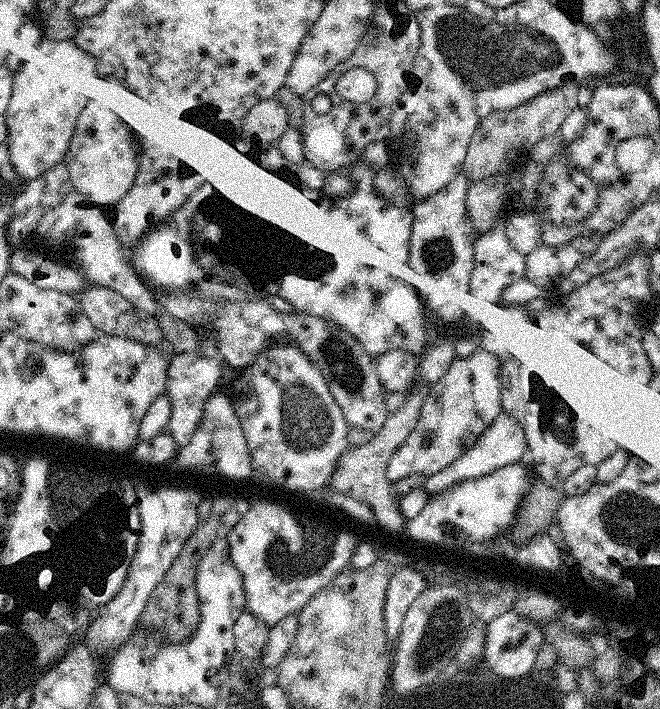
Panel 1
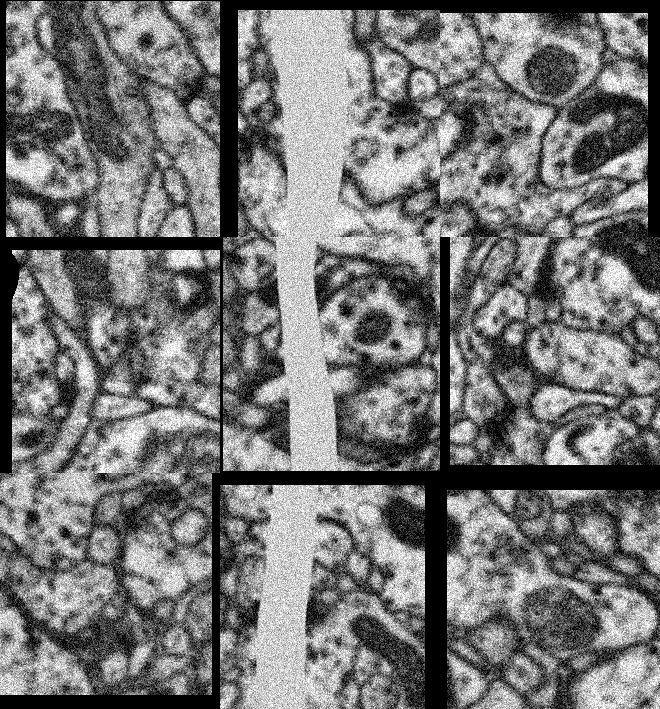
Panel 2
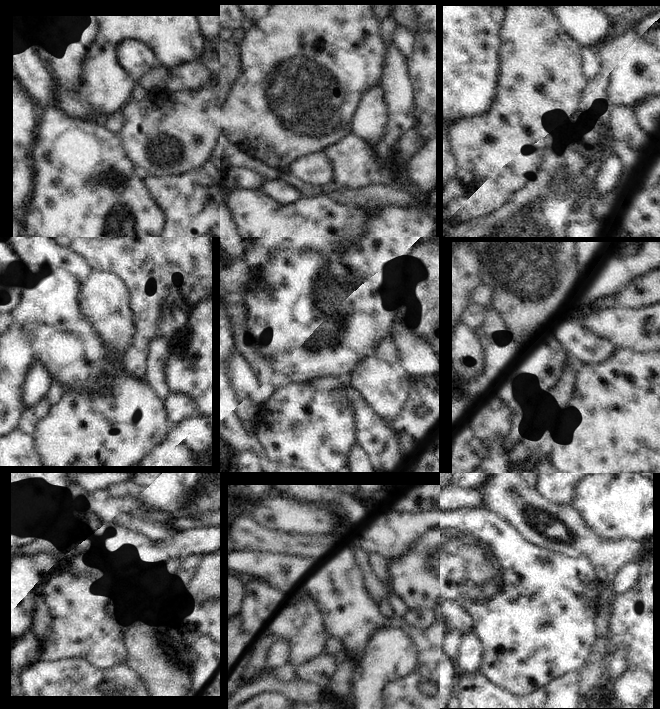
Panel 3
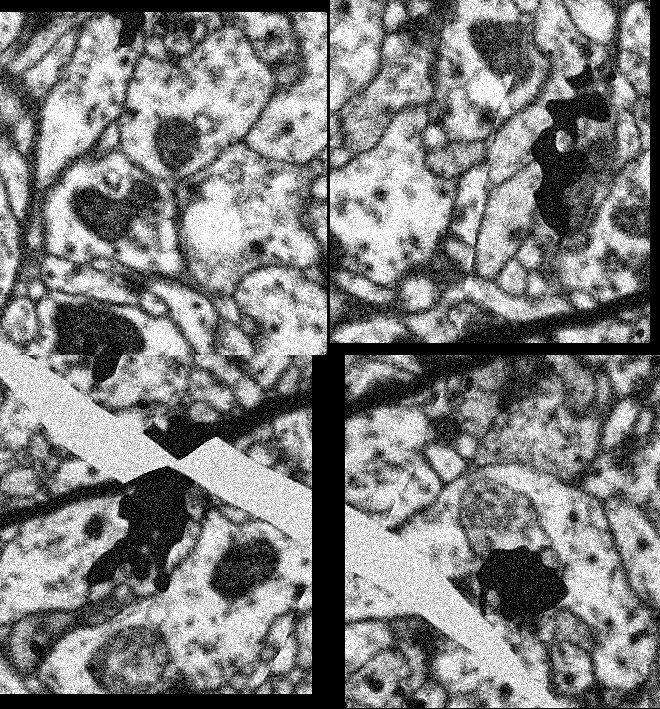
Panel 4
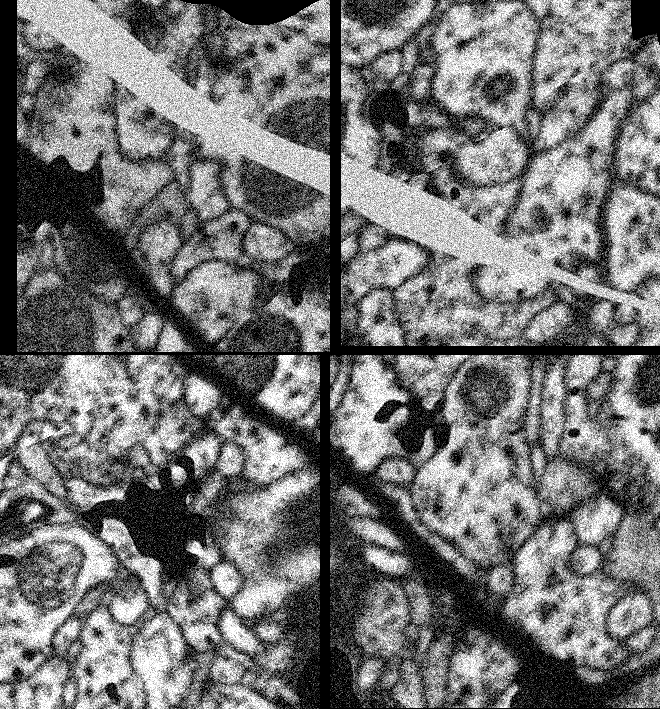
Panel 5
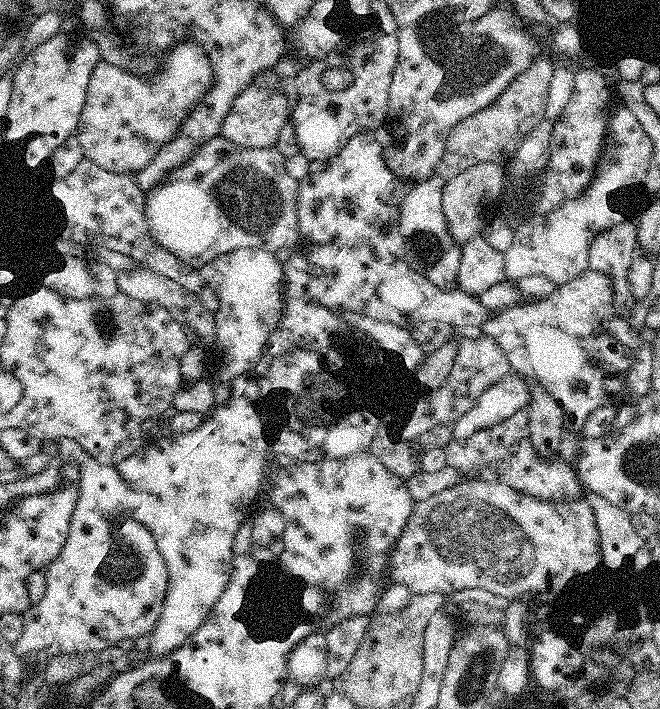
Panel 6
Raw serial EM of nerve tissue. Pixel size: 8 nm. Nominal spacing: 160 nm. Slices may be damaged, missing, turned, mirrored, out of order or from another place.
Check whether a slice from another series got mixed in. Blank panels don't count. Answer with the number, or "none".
none

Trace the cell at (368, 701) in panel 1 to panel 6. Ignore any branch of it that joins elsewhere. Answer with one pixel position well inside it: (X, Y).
(382, 680)

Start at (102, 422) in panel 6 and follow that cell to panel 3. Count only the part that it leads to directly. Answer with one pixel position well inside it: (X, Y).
(47, 328)

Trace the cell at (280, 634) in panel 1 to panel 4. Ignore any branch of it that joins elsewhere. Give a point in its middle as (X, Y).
(349, 646)

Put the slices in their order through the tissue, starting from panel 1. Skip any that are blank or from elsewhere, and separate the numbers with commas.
1, 6, 4, 2, 3, 5

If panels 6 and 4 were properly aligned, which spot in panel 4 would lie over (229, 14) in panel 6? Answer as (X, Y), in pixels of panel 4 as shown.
(274, 24)

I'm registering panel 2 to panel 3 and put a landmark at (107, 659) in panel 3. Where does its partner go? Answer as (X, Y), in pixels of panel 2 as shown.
(576, 580)

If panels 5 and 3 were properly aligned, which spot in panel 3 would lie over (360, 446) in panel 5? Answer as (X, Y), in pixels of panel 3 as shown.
(224, 374)

